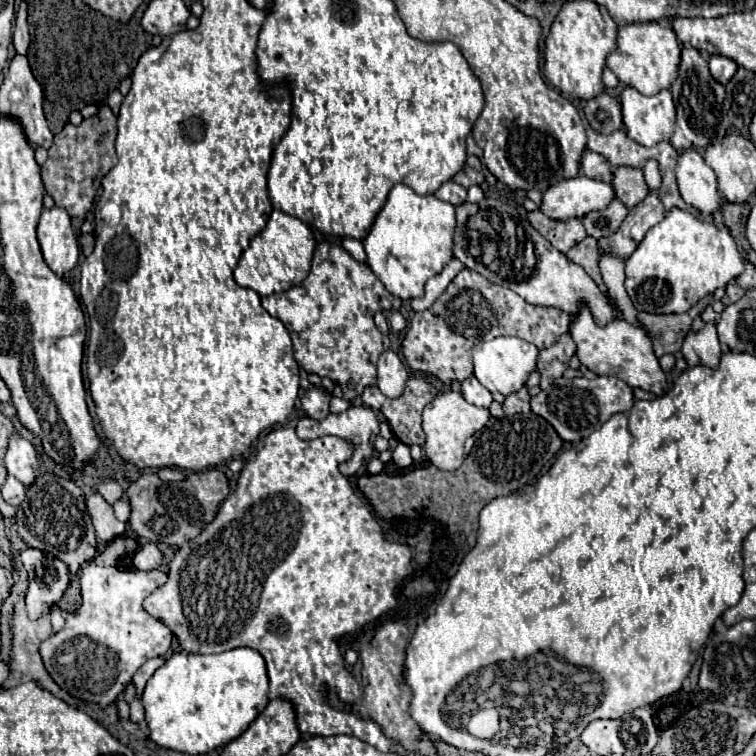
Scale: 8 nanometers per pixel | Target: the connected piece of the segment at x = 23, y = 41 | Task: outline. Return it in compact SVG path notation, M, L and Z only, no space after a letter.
M21 1L17 17L15 17L15 31L13 31L13 45L15 51L25 55L29 47L29 23L27 23L27 3Z

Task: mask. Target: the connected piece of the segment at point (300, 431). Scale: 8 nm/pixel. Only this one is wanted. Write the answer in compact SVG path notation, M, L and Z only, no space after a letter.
M351 405L347 411L337 413L337 415L331 413L323 421L315 421L315 419L303 417L297 423L297 429L295 431L297 431L297 435L301 439L317 439L317 437L325 437L325 435L335 435L335 437L341 437L341 439L349 441L353 445L353 457L339 467L339 471L345 477L349 477L349 475L355 475L359 471L359 467L371 457L371 453L373 453L373 441L379 435L379 421L377 421L377 415L369 407L365 407L365 405L361 405L361 407Z

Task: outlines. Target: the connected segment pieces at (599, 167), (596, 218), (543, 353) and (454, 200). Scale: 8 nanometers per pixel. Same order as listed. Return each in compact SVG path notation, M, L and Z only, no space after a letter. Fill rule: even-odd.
M585 151L583 153L583 159L581 159L581 169L591 179L607 181L607 183L613 181L613 169L611 169L609 161L603 155L599 155L599 153Z
M615 199L607 209L603 211L593 211L589 215L583 217L583 225L587 235L593 235L595 239L603 237L603 235L611 235L617 231L617 227L621 225L621 221L627 215L627 207Z
M569 333L561 335L555 345L539 351L537 371L541 373L541 389L547 389L547 385L551 385L555 379L563 375L573 355L575 355L575 343Z
M447 181L447 183L443 183L439 187L439 191L435 193L435 197L443 199L443 201L447 201L451 205L461 205L461 203L467 201L467 189L461 187L461 185L457 185L455 181Z

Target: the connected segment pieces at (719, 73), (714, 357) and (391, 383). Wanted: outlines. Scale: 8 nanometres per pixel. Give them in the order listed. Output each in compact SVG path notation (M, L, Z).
M711 55L709 69L711 69L711 75L715 77L715 81L719 81L721 85L727 85L727 81L737 71L737 63L731 61L731 59L727 59L727 57L721 57L721 55Z
M707 323L701 331L689 333L683 341L681 353L683 353L689 367L705 365L705 367L717 369L719 359L721 359L721 345L719 345L719 339L717 339L715 325Z
M385 351L377 363L377 387L387 397L395 399L403 393L407 379L409 379L409 373L403 361L399 359L399 355L393 351Z

